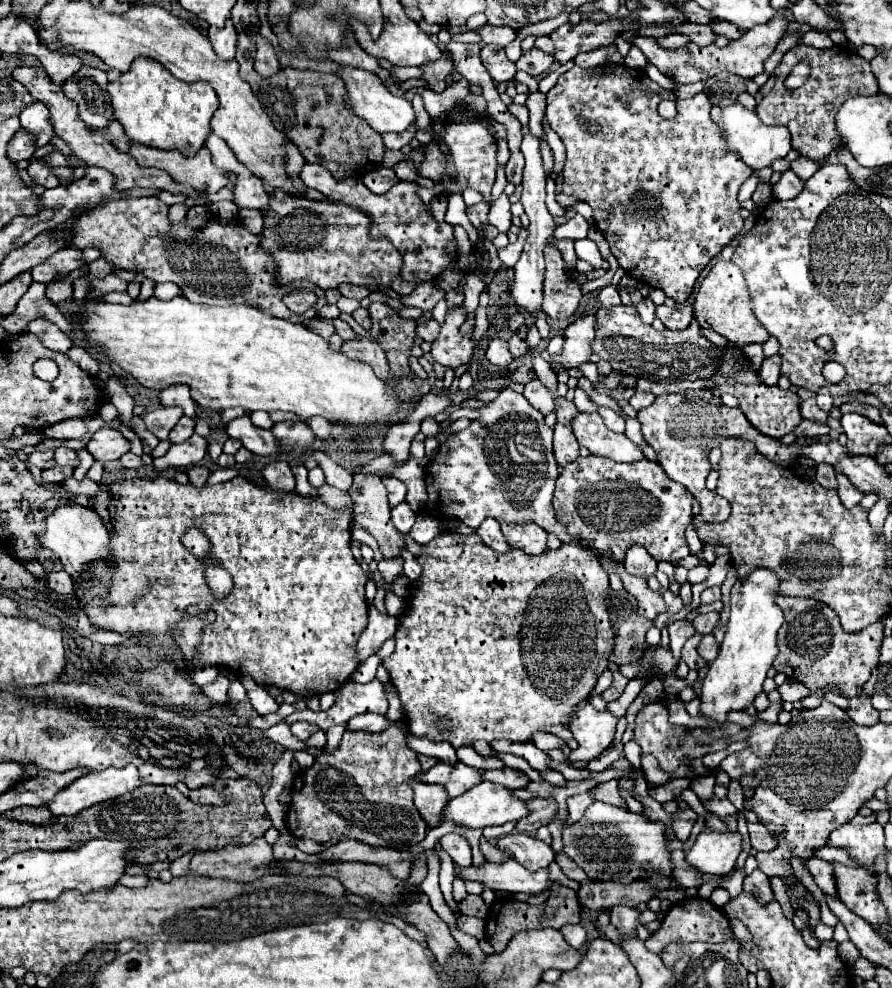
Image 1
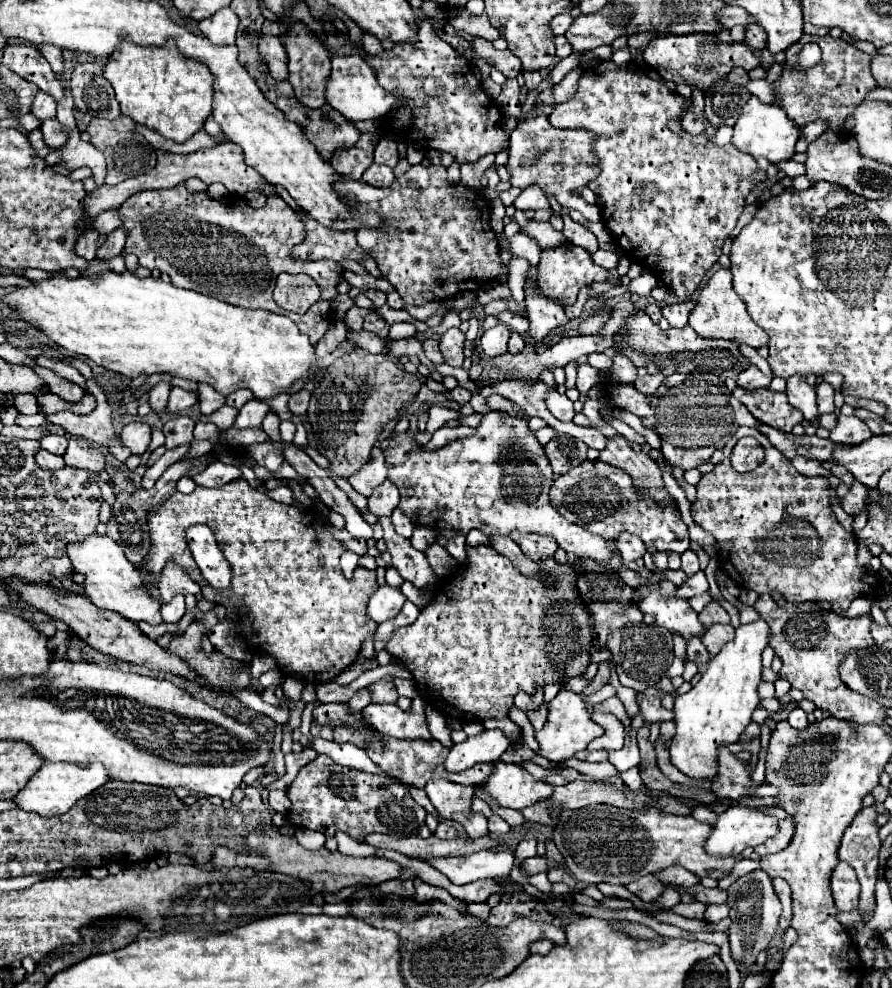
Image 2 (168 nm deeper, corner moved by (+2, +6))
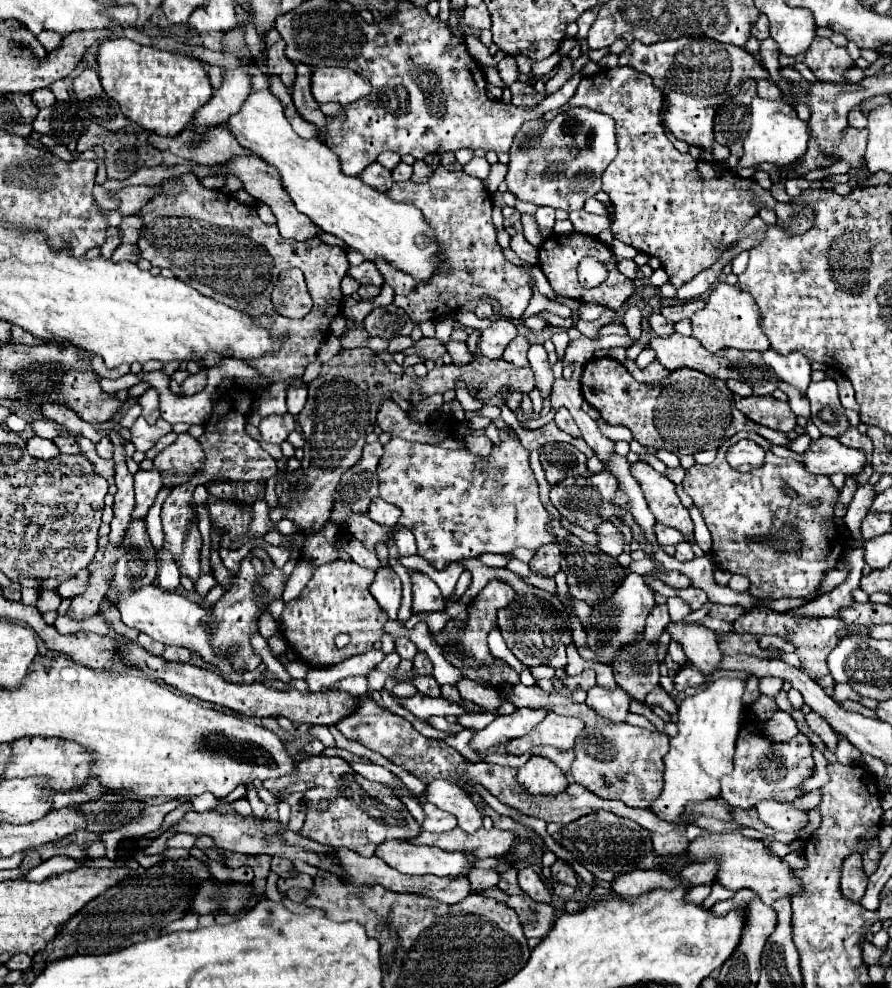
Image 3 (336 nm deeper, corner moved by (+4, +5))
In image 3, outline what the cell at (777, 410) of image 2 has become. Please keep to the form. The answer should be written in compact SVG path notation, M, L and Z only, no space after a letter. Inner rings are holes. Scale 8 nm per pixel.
M749 396L741 398L737 402L737 410L751 418L753 422L779 430L779 432L791 432L797 426L797 416L789 408L787 402L779 402L771 396Z

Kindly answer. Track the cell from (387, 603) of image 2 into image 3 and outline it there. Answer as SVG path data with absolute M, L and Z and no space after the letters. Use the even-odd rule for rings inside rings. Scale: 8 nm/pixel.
M379 568L371 584L371 594L385 610L385 614L395 620L401 606L401 580L393 568Z

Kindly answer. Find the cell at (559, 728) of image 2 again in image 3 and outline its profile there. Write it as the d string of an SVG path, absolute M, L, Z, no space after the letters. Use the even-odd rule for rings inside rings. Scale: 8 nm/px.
M549 712L543 718L543 722L539 722L537 728L533 728L529 734L507 742L507 754L521 756L529 752L531 746L541 746L541 744L549 744L559 750L571 750L583 726L585 724L579 718L569 718L569 716L559 716L555 712Z

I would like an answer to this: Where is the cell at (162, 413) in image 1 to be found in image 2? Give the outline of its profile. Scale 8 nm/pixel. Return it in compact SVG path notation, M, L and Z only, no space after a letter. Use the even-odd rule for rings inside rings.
M173 387L171 389L171 397L169 397L169 405L167 405L167 411L169 413L181 413L185 409L189 409L191 405L197 403L197 395L195 393L189 393L189 391L183 391L179 387Z

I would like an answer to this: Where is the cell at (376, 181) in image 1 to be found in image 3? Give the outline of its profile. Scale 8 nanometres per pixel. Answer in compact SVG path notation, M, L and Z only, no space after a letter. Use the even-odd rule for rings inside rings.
M371 164L361 172L361 180L373 188L377 188L379 192L387 192L393 186L391 180L391 172L387 168L383 168L381 164Z

